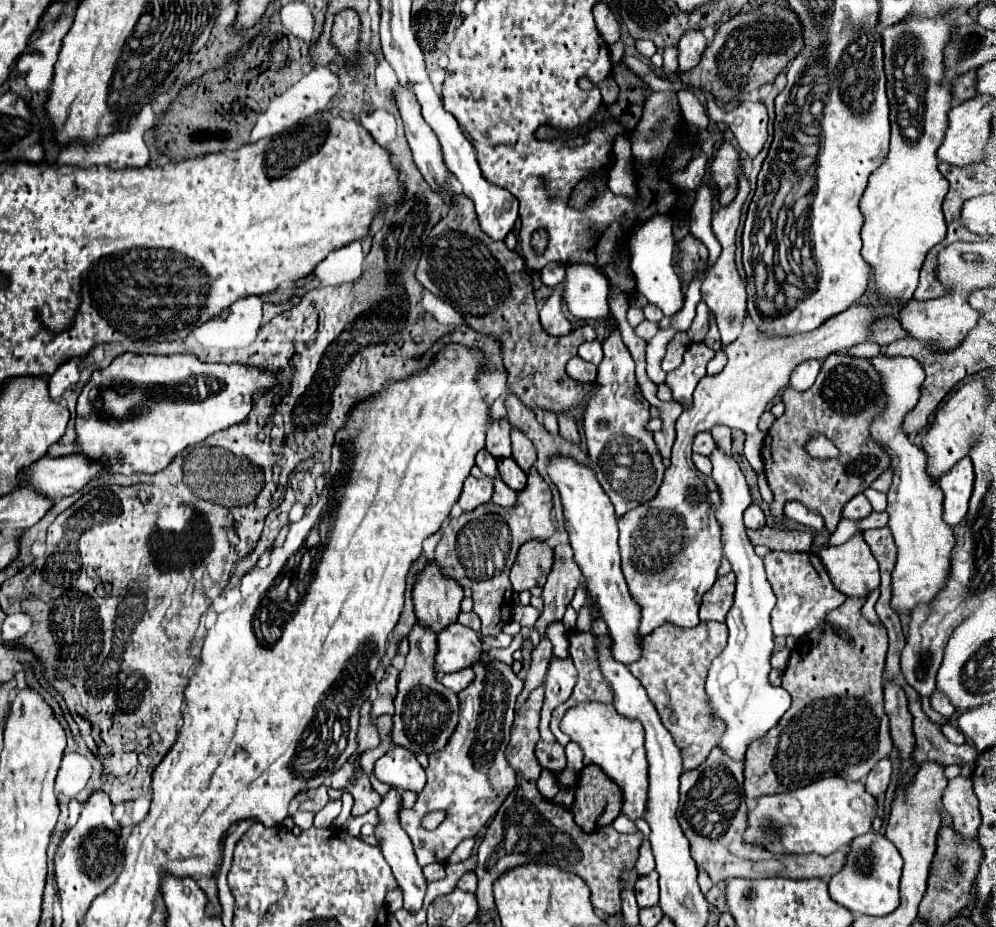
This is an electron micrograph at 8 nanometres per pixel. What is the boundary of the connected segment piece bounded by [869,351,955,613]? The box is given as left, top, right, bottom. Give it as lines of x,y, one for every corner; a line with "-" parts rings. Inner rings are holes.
883,351
877,357
871,357
869,361
875,367
875,371
879,371
881,385
883,385
883,389
887,393
885,409
883,409
883,413
879,413
871,421
869,435
877,445
881,445
887,451
887,455
891,457
889,469
893,471
893,483
891,483
891,487
887,491
887,513
889,513
889,529
891,529
891,533
895,537
899,555
897,555
897,565
895,565
895,571
893,571
893,599
891,599
891,605
893,605
895,611
909,611
911,613
919,603
935,599
937,593
943,589
943,583
945,583
945,579
949,575
947,573
949,571
949,555
951,555
951,549
955,545
955,537
953,537
953,529
947,523
943,523
943,519
941,519
941,515
943,515
943,491
935,483
935,479
927,473
927,453
923,449
919,449
901,431
905,415
919,401
925,371
917,363
917,359
911,359
911,357
887,357

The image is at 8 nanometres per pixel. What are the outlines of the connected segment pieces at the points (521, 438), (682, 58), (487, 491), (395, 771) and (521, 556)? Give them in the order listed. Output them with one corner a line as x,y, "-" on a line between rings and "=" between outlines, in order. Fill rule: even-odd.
519,429
511,431
511,443
513,443
513,459
515,459
515,463
525,473
529,473
531,465
535,463
535,447
533,447
533,443
=
687,31
679,41
679,71
689,71
695,67
705,51
703,31
=
467,477
463,493
459,497
459,505
463,511
473,511
475,507
489,503
491,495
493,495
493,481
491,479
=
403,747
389,749
377,763
375,775
381,783
397,787
401,791
419,793
425,787
425,771
411,751
=
529,541
517,553
511,567
513,589
525,591
531,587
543,587
549,571
553,567
553,549
545,541

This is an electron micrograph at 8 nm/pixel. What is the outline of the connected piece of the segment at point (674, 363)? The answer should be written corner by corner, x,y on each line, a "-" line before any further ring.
677,333
671,339
671,343
667,345
667,355
665,355
663,363
661,363
661,367
663,367
665,373
671,373
675,367
679,367
679,363
683,363
683,353
687,351
689,343
691,341
689,341
687,333

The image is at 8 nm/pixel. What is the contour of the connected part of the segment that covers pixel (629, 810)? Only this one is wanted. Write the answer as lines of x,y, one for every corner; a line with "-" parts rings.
581,703
571,707
561,719
561,731
583,751
583,765
597,765
611,781
621,787
621,815
637,821
645,813
647,803
647,757
643,747
643,725
617,715
611,703

